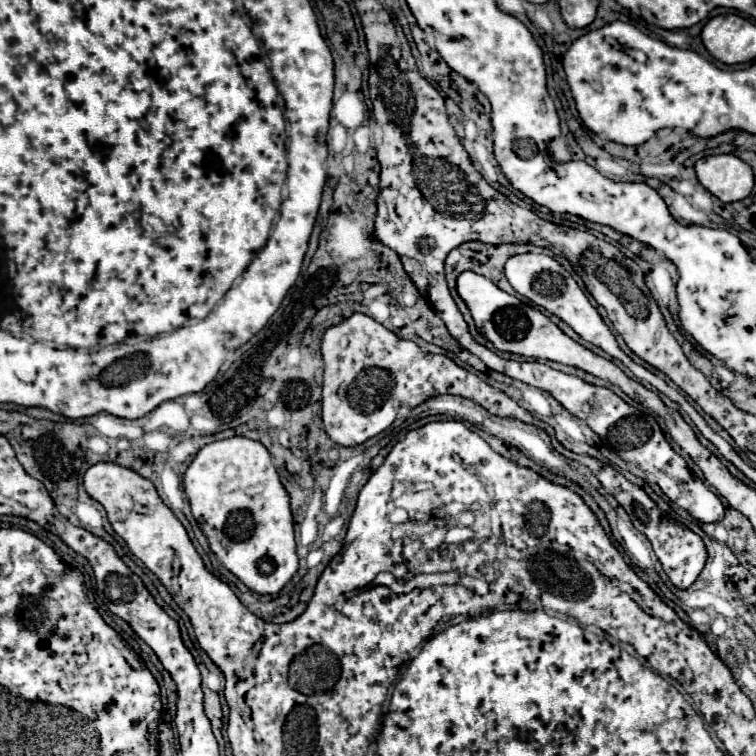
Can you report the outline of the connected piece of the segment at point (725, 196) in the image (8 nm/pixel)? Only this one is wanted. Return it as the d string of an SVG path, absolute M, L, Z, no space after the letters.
M734 154L700 158L694 168L700 184L722 202L742 200L754 186L752 168Z

